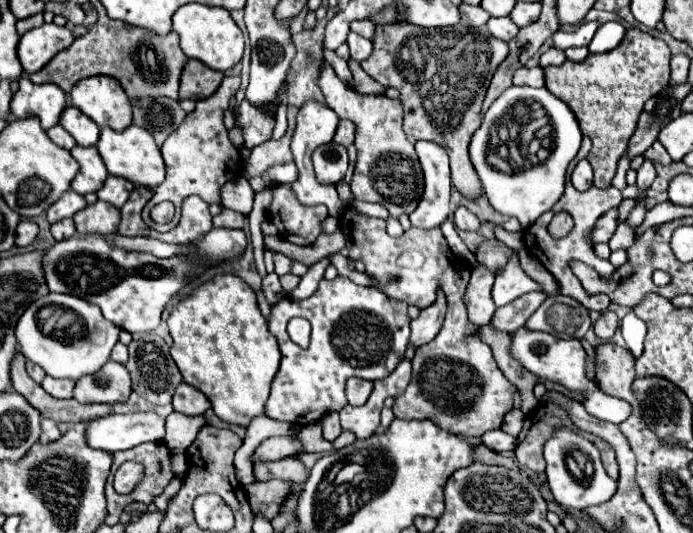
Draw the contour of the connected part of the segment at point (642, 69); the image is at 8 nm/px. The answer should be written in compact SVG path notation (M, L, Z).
M629 28L621 44L605 54L589 54L577 64L565 60L561 66L547 66L543 70L547 90L573 110L581 132L593 140L587 160L595 172L593 184L597 188L607 188L611 184L617 160L627 150L627 142L645 102L667 88L669 60L671 52L663 40L637 28Z

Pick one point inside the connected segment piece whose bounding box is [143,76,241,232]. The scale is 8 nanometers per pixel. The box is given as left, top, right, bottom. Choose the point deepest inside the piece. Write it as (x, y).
(199, 157)

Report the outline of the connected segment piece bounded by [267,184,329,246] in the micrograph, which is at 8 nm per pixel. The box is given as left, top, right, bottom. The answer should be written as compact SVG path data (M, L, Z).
M279 184L273 188L273 202L267 210L269 220L279 228L281 238L309 246L321 234L321 220L329 216L323 206L303 206L289 186Z

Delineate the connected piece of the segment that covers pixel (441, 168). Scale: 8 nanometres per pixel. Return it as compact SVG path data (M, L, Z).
M419 140L415 142L415 150L425 174L425 192L409 218L413 226L429 230L440 226L449 216L449 158L445 148L433 142Z

